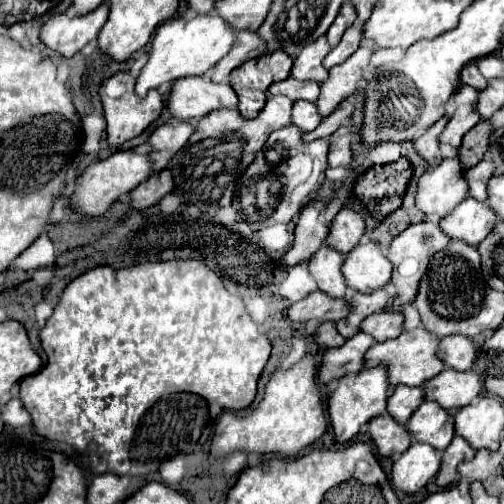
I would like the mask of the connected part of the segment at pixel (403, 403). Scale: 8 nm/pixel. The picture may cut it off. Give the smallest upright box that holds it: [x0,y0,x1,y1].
[387,386,423,424]

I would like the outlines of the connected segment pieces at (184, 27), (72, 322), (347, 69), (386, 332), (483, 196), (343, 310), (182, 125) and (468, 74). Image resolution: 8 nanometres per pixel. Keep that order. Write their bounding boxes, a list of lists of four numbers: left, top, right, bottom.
[[135,14,235,96],[19,260,271,476],[317,46,371,116],[361,310,403,342],[463,156,493,202],[287,290,349,322],[147,122,195,172],[459,64,487,90]]

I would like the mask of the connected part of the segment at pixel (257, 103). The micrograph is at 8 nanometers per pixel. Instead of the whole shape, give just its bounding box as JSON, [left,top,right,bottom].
[229,52,293,118]

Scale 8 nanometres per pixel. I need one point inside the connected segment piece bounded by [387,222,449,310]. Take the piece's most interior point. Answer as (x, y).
(409, 253)

